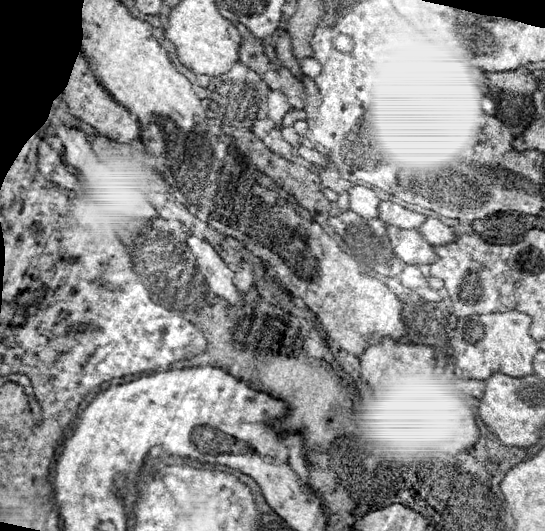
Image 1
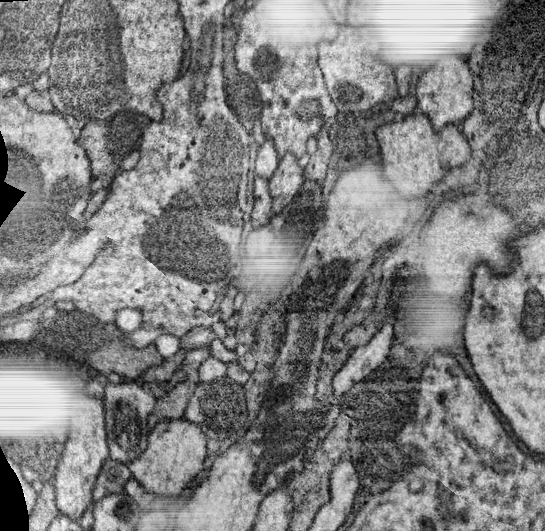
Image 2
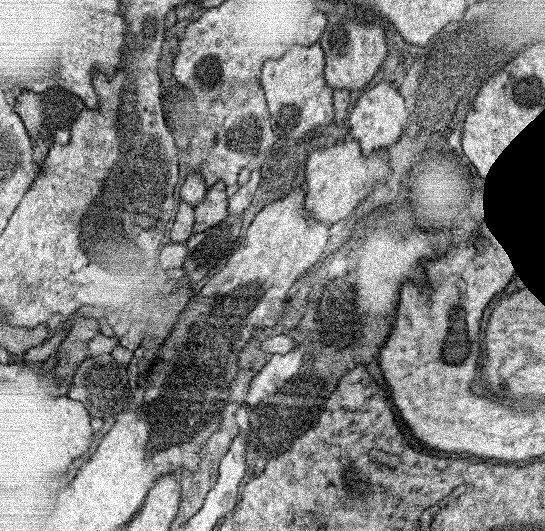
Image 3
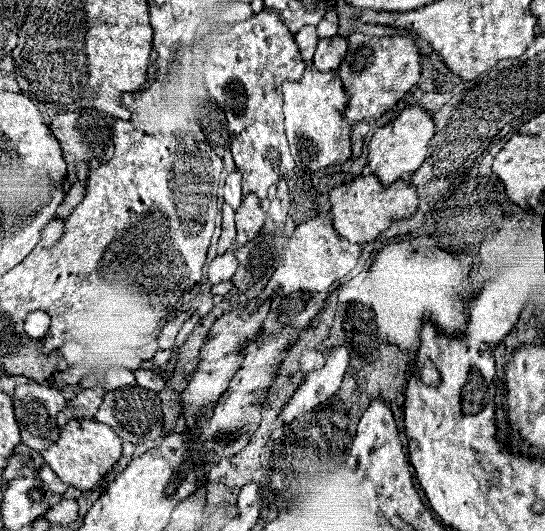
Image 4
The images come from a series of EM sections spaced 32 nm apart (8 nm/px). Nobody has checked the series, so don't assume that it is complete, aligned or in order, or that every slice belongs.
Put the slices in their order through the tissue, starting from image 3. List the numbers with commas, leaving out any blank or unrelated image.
3, 1, 2, 4

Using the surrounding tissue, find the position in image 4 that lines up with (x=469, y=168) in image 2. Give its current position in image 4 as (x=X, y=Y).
(x=413, y=216)

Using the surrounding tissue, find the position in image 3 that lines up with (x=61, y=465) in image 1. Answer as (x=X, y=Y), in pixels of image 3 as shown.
(x=509, y=457)

